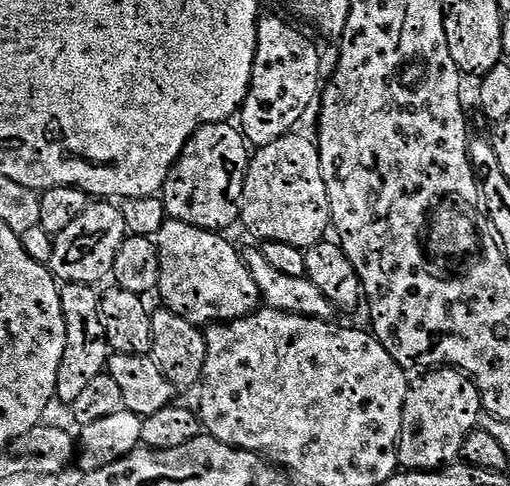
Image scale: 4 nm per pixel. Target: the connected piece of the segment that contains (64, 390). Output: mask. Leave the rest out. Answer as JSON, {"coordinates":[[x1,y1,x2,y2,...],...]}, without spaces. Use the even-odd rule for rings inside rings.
{"coordinates":[[78,282,62,285,61,303,67,324,67,348,59,370,56,401,72,404,83,396,83,392,93,380,106,373,111,351,101,319,101,294,94,287,84,286]]}

